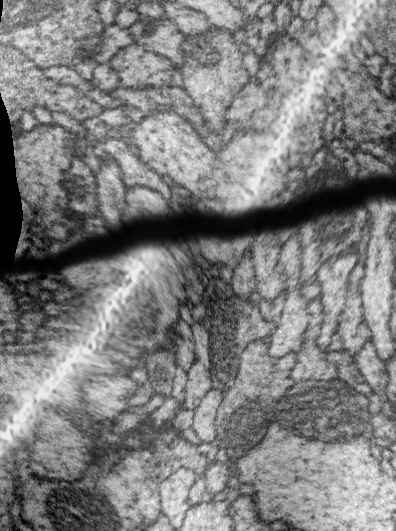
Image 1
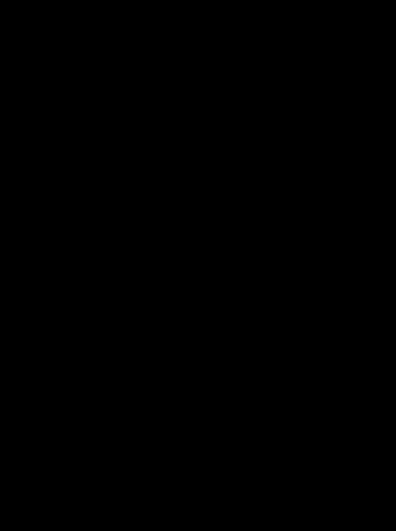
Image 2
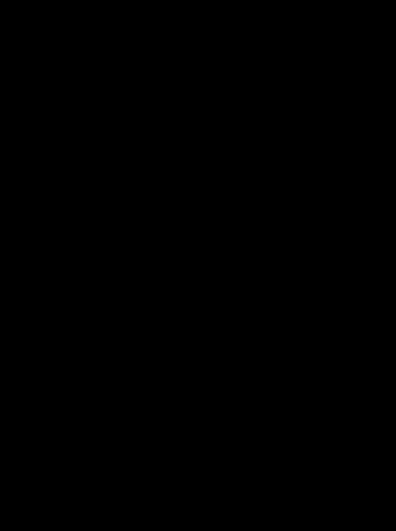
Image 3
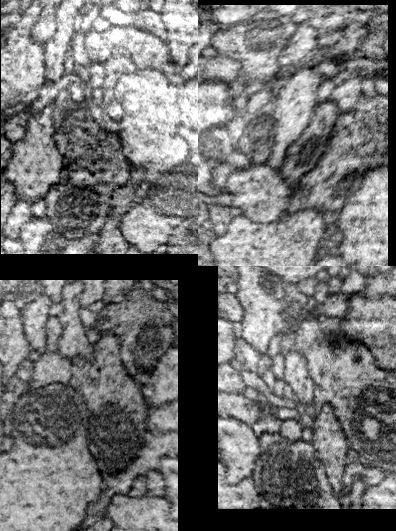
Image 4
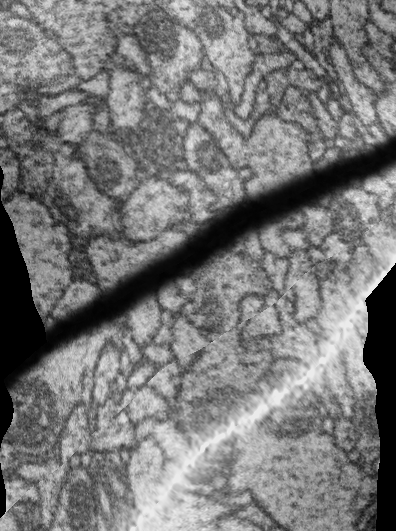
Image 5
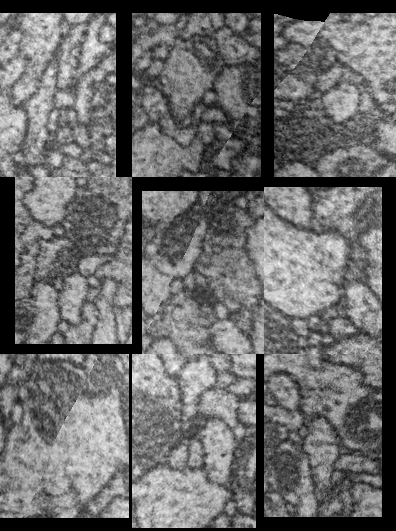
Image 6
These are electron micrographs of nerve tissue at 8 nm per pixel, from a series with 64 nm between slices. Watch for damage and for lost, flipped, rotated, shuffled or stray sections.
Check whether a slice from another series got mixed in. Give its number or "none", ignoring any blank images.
none

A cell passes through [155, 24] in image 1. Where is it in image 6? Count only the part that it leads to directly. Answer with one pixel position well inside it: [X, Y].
[235, 50]

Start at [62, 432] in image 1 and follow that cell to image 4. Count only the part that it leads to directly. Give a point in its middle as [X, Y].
[327, 435]

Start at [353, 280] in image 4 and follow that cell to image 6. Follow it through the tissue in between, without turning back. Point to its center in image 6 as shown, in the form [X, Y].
[339, 328]

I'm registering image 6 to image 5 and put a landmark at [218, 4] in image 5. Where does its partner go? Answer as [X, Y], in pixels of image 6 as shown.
[201, 30]

